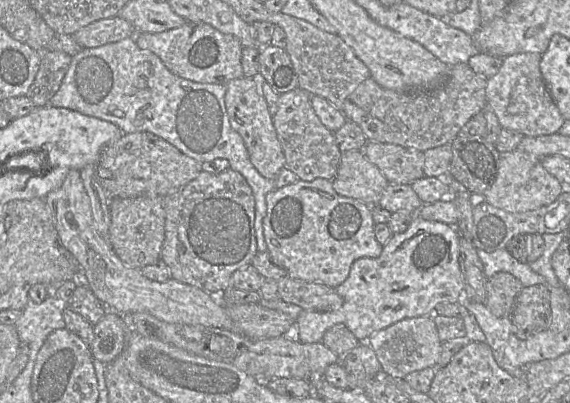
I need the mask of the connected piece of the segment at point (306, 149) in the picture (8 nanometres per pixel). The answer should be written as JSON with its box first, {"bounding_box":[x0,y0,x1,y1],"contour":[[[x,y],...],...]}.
{"bounding_box":[272,87,341,180],"contour":[[[298,87],[279,94],[278,109],[272,117],[273,125],[285,156],[285,167],[292,171],[298,180],[332,180],[338,170],[341,151],[336,144],[334,133],[327,129],[315,114],[310,98],[310,94]]]}

